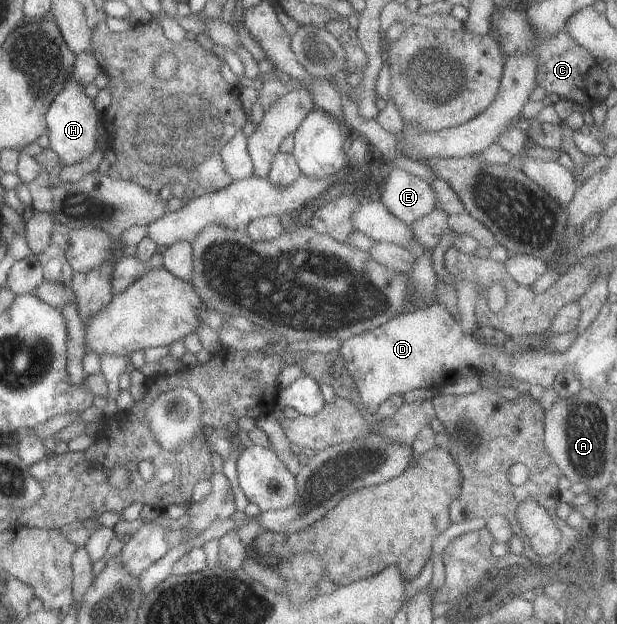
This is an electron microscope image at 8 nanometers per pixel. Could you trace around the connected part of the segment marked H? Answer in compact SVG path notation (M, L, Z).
M68 75L62 91L54 96L50 107L44 114L48 147L56 153L62 165L80 163L96 149L96 127L99 120L99 111L92 105L92 100L84 95L82 85L78 81L74 81L71 75Z

